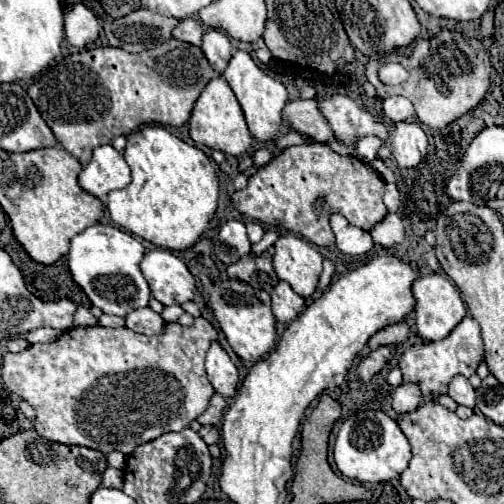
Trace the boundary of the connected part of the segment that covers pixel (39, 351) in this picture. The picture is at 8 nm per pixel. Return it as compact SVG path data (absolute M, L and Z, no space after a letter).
M196 318L194 326L186 328L178 322L166 324L160 336L144 336L130 328L70 328L56 342L34 344L24 352L4 356L2 378L4 386L24 398L36 412L36 432L52 442L76 444L108 454L118 450L132 454L136 446L150 442L166 432L180 432L190 426L206 408L214 394L212 384L206 378L204 358L208 344L216 340L214 326Z

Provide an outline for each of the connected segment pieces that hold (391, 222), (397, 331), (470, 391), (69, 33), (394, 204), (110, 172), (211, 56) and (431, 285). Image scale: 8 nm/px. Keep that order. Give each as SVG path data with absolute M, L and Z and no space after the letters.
M386 214L372 230L372 240L382 248L392 248L404 240L404 226L398 214Z
M406 322L386 326L386 328L382 328L380 332L376 332L368 340L368 348L376 350L380 346L400 346L400 344L404 344L408 340L408 332L410 332L410 328L408 328Z
M454 376L450 380L448 396L454 398L458 404L464 404L464 406L470 406L470 408L476 406L476 394L474 394L474 388L470 386L466 376Z
M76 4L66 14L64 30L66 30L66 40L72 46L84 48L84 46L88 46L88 44L98 40L100 24L98 24L98 18L94 16L92 10L88 10L84 4Z
M386 184L386 190L384 190L384 204L386 204L388 212L398 212L400 196L398 196L396 184Z
M98 146L90 164L78 176L80 186L94 194L96 198L104 198L112 190L122 190L130 184L130 168L120 152L112 146Z
M208 30L202 40L202 52L206 54L210 66L222 76L224 68L228 66L232 58L232 42L224 32Z
M430 274L430 276L420 276L414 286L414 298L416 298L416 326L418 326L418 336L424 342L438 342L446 338L466 316L466 304L460 298L460 292L456 286L446 276L440 274Z

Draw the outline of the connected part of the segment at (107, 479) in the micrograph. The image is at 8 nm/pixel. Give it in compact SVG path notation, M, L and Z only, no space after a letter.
M108 468L102 476L102 486L106 488L122 488L122 470L116 470L116 468Z

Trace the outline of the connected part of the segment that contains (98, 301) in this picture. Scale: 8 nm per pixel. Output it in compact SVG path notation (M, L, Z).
M94 224L82 234L72 238L68 266L76 284L86 292L92 306L104 314L126 316L136 308L144 308L150 302L150 286L140 272L140 260L144 258L144 246L124 230L110 224Z

